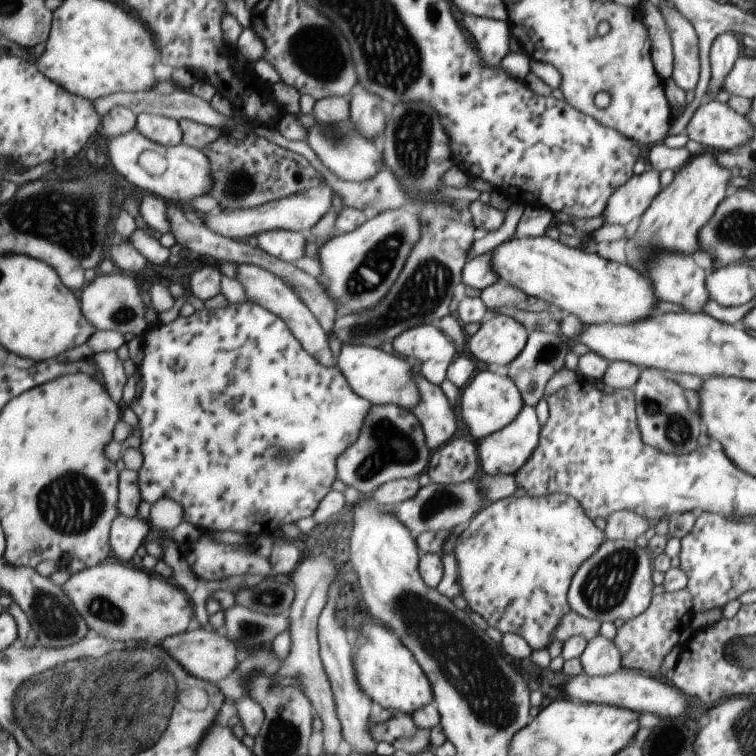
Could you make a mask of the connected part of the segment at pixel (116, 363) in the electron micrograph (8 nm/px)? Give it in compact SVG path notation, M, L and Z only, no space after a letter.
M109 351L94 355L103 374L112 398L120 404L125 397L125 390L130 377L126 374L126 364L117 351Z

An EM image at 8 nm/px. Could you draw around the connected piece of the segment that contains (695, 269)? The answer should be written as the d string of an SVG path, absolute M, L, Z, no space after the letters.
M662 252L652 256L646 264L648 264L646 275L650 277L659 300L680 304L689 313L702 313L706 302L710 299L710 293L706 284L706 270L700 268L693 255Z

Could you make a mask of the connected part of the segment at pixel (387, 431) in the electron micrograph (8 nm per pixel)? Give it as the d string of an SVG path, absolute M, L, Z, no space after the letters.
M394 404L377 405L376 408L372 408L372 416L368 416L368 428L364 428L364 436L360 436L360 440L356 440L356 444L352 444L352 448L348 448L344 456L340 456L339 477L346 486L356 488L365 496L370 496L379 486L387 482L419 477L426 468L431 453L422 426L412 411Z

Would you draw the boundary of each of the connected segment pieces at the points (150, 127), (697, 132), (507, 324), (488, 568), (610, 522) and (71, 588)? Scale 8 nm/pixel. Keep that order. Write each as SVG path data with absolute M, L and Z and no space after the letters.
M142 113L137 127L144 136L164 146L178 146L184 143L184 129L181 121L169 116Z
M708 100L698 107L683 131L690 140L730 152L741 151L754 136L754 126L746 116L738 114L726 103Z
M493 315L484 320L478 332L475 332L468 338L468 350L474 358L484 362L484 364L500 364L506 366L508 362L514 362L518 354L522 354L523 348L527 346L527 340L530 338L527 327L521 322L518 324L515 317L508 315Z
M556 493L518 497L514 494L501 498L483 507L468 528L454 538L462 596L471 610L480 614L492 628L502 634L518 634L531 649L546 649L560 618L571 611L567 594L574 573L595 554L602 542L602 530L594 526L583 505L573 496Z
M620 510L616 511L607 518L605 531L607 532L607 536L610 540L624 540L628 538L635 538L639 536L642 531L650 530L652 526L653 523L651 523L649 519L643 518L639 514L636 514L636 512Z
M112 562L87 567L70 577L70 582L63 587L83 613L91 630L110 640L136 640L160 645L167 638L190 630L196 617L196 604L191 594L168 584L164 578L158 580L154 572L140 570L140 566L132 568L122 562Z

